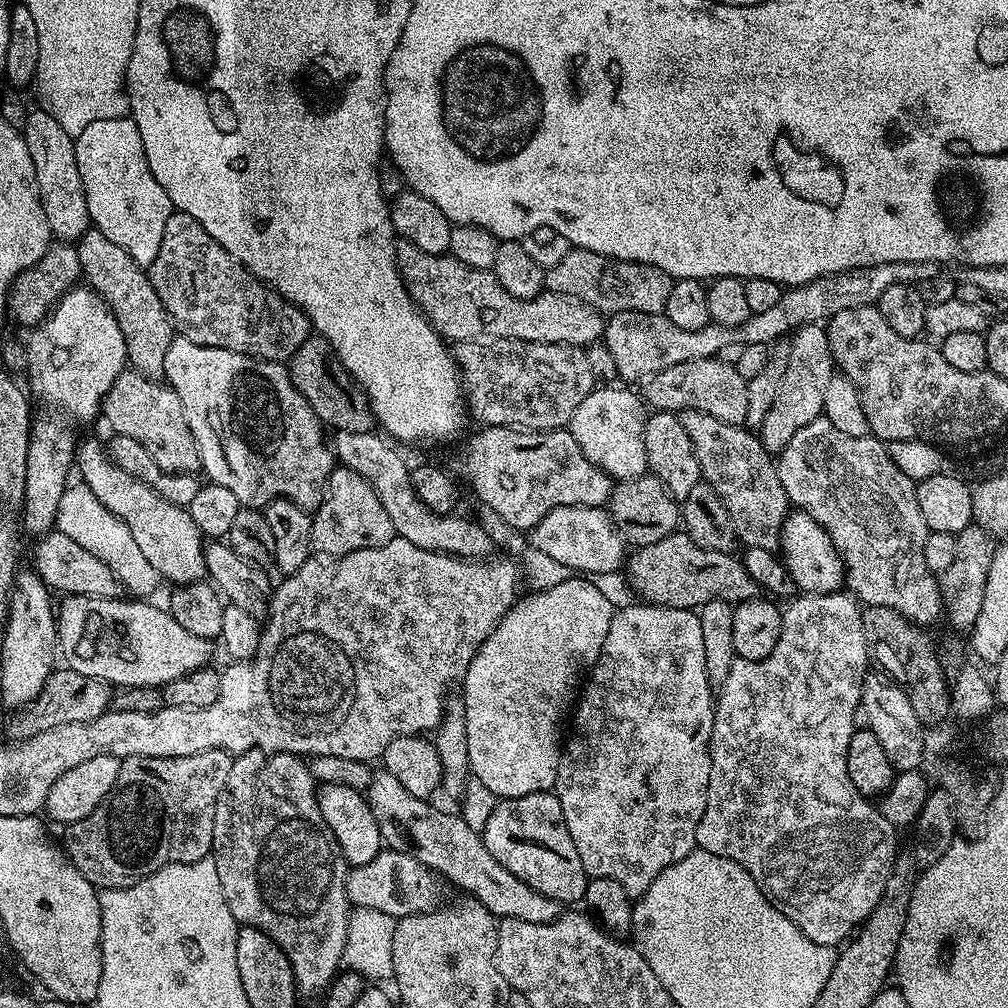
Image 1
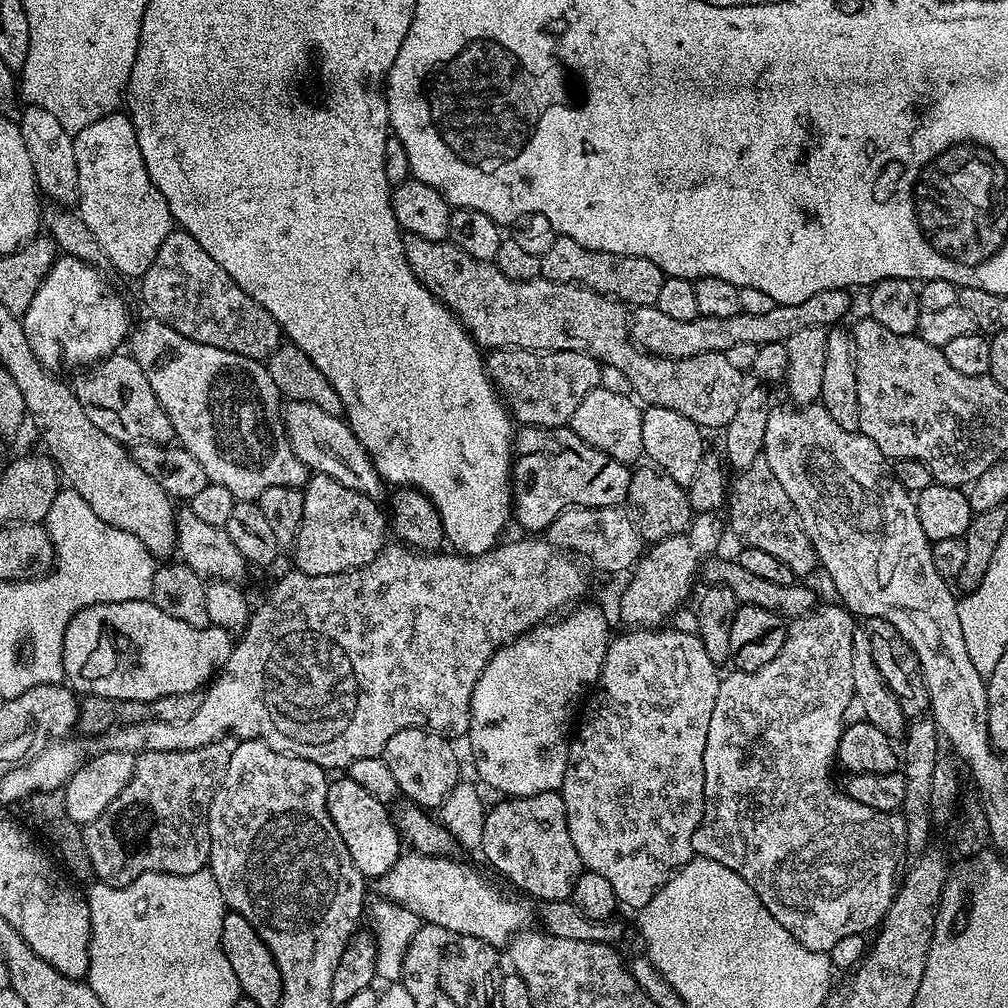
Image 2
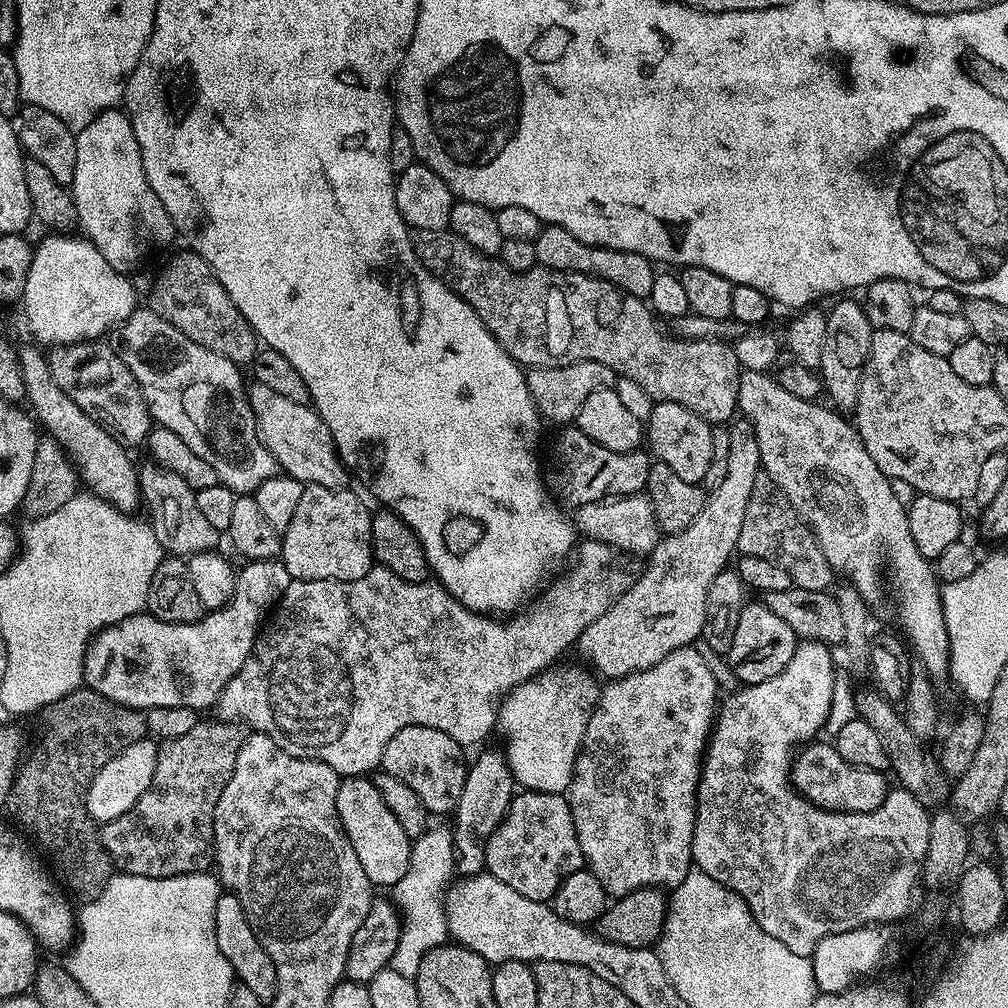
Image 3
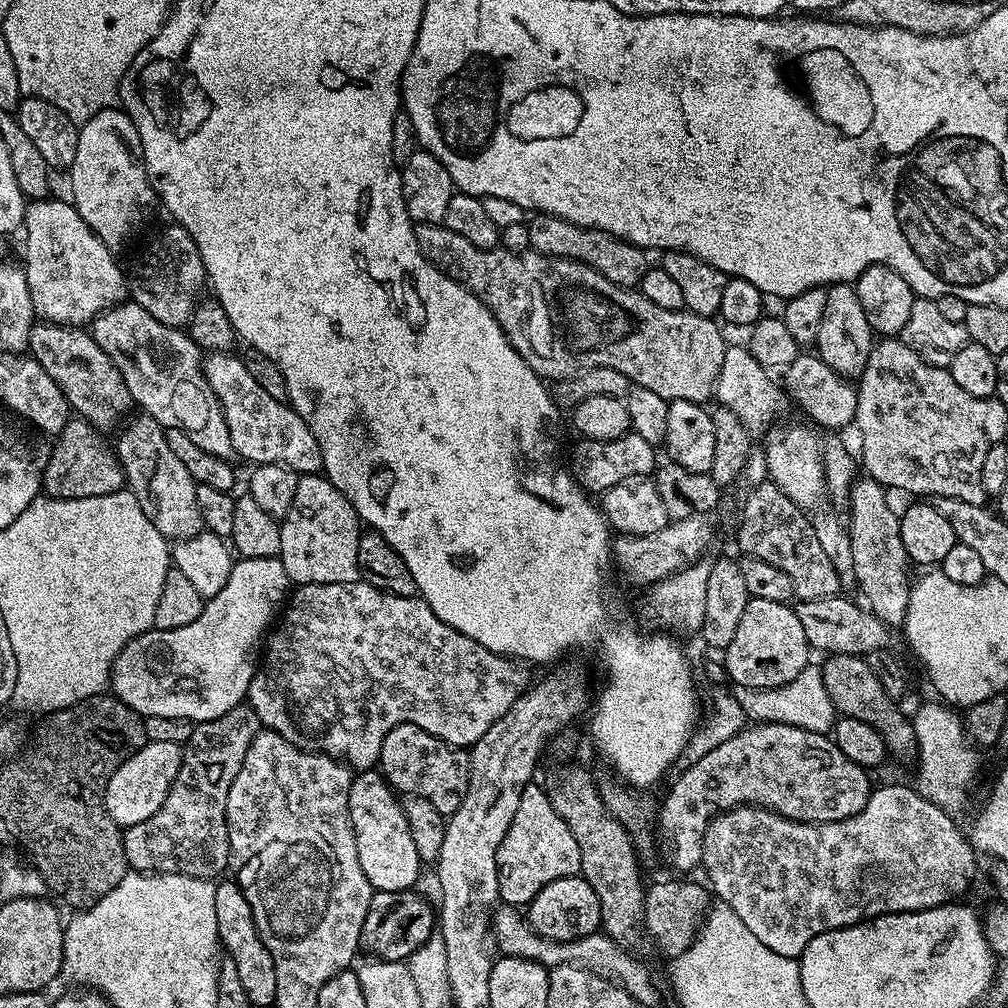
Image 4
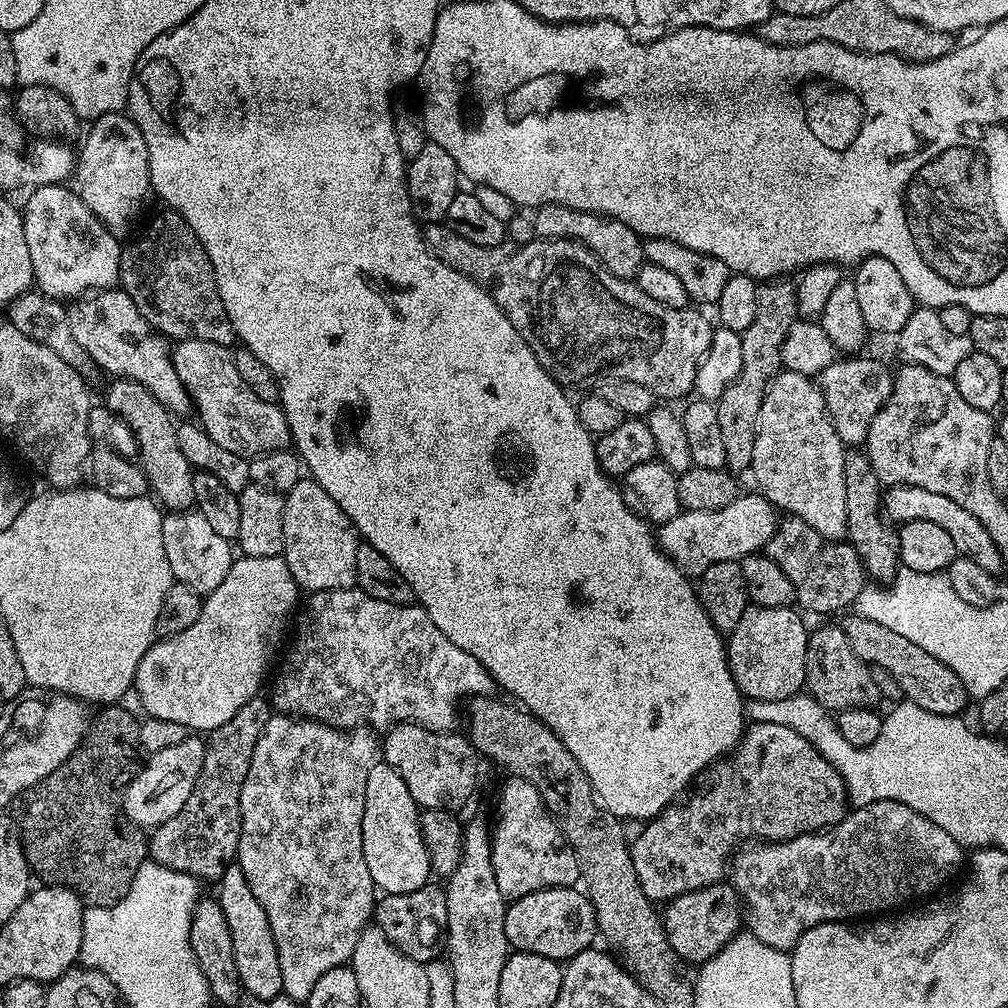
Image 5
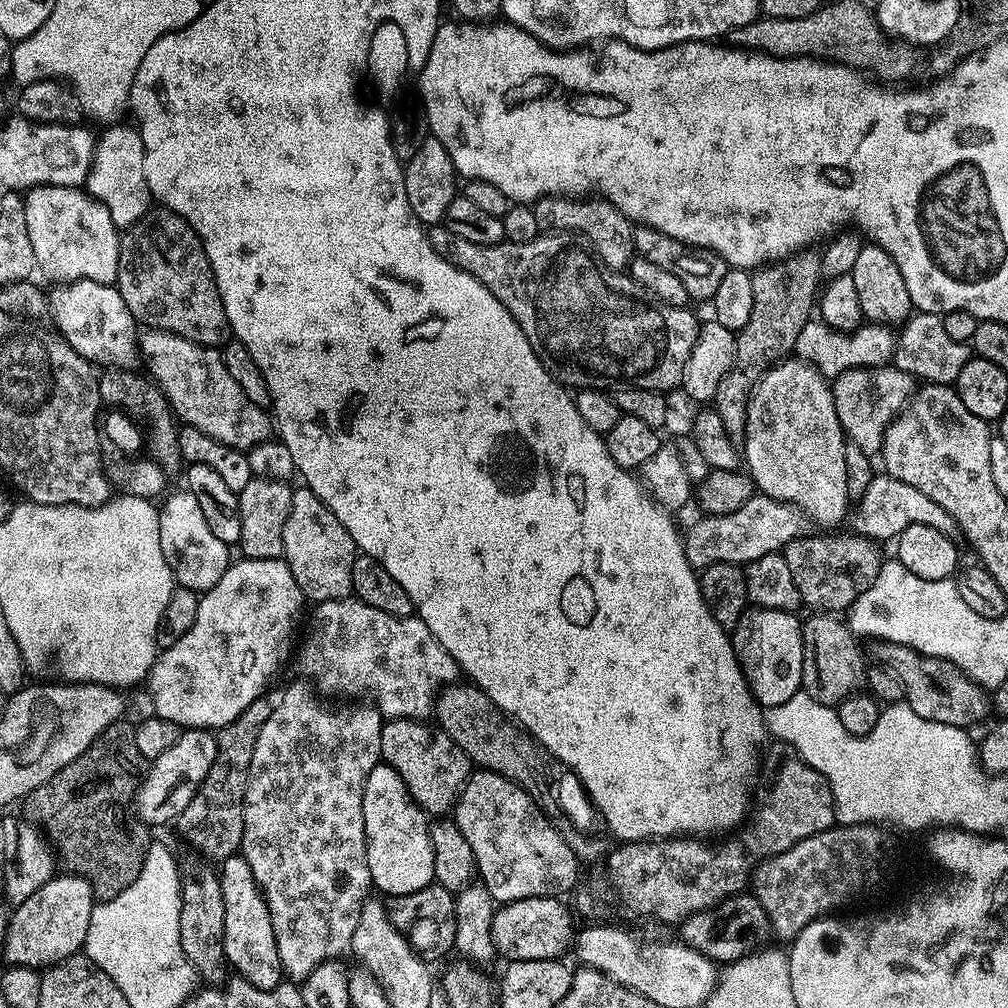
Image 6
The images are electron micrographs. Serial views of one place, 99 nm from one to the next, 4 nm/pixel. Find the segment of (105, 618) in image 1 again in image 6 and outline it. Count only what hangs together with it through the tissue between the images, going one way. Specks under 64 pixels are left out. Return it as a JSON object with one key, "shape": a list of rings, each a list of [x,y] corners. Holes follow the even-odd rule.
{"shape":[[[241,558],[229,563],[228,569],[224,571],[222,578],[218,578],[215,586],[200,596],[198,618],[194,622],[194,626],[190,626],[190,630],[186,630],[186,634],[182,634],[182,638],[178,638],[178,642],[174,642],[174,646],[163,649],[157,655],[152,671],[148,673],[146,687],[152,691],[152,704],[156,707],[153,708],[155,715],[174,722],[182,730],[191,730],[193,728],[219,730],[225,728],[230,722],[234,722],[234,718],[238,718],[238,714],[242,714],[242,710],[246,710],[246,706],[250,706],[250,702],[261,699],[267,693],[264,691],[267,690],[268,683],[275,678],[276,671],[280,668],[280,663],[287,658],[288,651],[292,648],[292,635],[296,632],[296,623],[299,622],[300,611],[304,607],[306,607],[306,601],[302,590],[298,586],[298,582],[294,582],[294,574],[290,574],[290,566],[283,558],[279,560],[249,560]]]}

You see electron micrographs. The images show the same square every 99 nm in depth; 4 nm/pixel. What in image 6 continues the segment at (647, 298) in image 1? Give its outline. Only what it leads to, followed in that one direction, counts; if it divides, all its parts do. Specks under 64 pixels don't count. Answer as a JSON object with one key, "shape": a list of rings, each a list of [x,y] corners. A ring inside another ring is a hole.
{"shape":[[[571,195],[544,196],[531,205],[534,218],[538,218],[541,233],[566,232],[579,234],[588,241],[596,255],[606,262],[606,266],[617,270],[624,270],[632,263],[634,249],[632,247],[631,220],[626,219],[622,213],[607,198],[573,198]]]}

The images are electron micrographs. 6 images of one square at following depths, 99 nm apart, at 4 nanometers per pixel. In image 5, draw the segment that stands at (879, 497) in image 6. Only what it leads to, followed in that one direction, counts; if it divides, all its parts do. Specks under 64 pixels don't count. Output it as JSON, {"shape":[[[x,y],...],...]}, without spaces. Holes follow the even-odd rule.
{"shape":[[[894,484],[883,493],[882,512],[896,526],[915,520],[934,522],[937,526],[942,526],[942,530],[946,530],[946,534],[950,534],[959,555],[968,556],[974,562],[978,562],[978,566],[983,566],[984,569],[991,572],[999,573],[1001,571],[1000,551],[994,538],[990,538],[990,534],[986,534],[982,522],[978,522],[978,518],[974,518],[974,514],[970,514],[970,510],[962,510],[962,506],[958,506],[958,502],[950,502],[950,498],[946,498],[942,494],[922,490],[922,486]]]}

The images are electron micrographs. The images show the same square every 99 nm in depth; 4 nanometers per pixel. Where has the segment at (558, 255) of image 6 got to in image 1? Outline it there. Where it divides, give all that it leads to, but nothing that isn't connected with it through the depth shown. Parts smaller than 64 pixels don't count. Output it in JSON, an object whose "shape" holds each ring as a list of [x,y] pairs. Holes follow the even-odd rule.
{"shape":[[[397,239],[396,267],[412,301],[448,342],[483,338],[587,346],[597,343],[604,335],[605,317],[581,300],[547,290],[538,298],[519,300],[502,290],[502,282],[490,270],[474,270],[450,254],[426,254],[414,242]],[[714,356],[670,366],[670,370],[651,376],[642,388],[642,396],[649,409],[677,414],[682,410],[702,410],[702,414],[738,425],[743,425],[746,418],[747,393],[748,382],[738,374],[736,365],[722,362]]]}

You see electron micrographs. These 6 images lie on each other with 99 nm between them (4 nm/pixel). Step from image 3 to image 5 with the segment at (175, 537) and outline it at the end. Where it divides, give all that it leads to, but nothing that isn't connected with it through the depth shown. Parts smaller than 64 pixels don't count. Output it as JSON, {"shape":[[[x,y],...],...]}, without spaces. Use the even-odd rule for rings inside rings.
{"shape":[[[116,378],[108,388],[106,407],[113,417],[124,420],[124,424],[136,435],[136,444],[140,447],[138,463],[148,479],[151,495],[165,509],[183,512],[194,505],[194,482],[191,464],[182,458],[182,450],[178,450],[177,421],[173,413],[168,411],[146,386],[127,378]]]}

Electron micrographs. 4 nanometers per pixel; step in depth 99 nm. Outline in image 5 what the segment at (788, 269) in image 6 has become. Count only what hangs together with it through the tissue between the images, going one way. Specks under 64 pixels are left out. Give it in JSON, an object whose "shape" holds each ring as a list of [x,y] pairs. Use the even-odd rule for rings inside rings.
{"shape":[[[777,278],[761,283],[756,289],[758,310],[754,310],[754,322],[740,333],[742,346],[742,370],[730,386],[715,401],[718,410],[718,426],[722,429],[722,443],[726,446],[724,468],[733,474],[747,473],[754,458],[754,434],[758,422],[758,410],[762,406],[764,391],[772,379],[780,375],[782,342],[786,342],[786,330],[794,326],[798,318],[796,310],[796,285],[791,279]]]}

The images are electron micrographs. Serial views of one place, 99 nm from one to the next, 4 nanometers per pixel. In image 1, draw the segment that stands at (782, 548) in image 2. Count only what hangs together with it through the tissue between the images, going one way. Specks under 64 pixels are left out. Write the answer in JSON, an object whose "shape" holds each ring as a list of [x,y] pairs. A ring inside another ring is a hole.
{"shape":[[[682,410],[678,415],[690,438],[690,446],[694,446],[694,458],[698,458],[700,463],[700,475],[703,483],[712,484],[714,490],[722,498],[722,502],[734,522],[737,541],[750,548],[779,549],[780,531],[785,518],[788,517],[790,501],[782,486],[780,469],[773,453],[768,452],[759,435],[753,434],[747,427],[727,424],[710,414],[702,414],[702,410]]]}

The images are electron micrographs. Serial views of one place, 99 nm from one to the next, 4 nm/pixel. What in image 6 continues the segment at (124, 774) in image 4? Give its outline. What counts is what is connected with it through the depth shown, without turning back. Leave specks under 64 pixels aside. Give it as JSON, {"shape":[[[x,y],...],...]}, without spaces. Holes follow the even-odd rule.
{"shape":[[[206,728],[181,731],[178,742],[162,754],[162,758],[151,761],[146,775],[136,792],[136,808],[145,824],[168,824],[179,821],[182,810],[190,806],[194,794],[210,774],[210,766],[216,761],[216,732]]]}

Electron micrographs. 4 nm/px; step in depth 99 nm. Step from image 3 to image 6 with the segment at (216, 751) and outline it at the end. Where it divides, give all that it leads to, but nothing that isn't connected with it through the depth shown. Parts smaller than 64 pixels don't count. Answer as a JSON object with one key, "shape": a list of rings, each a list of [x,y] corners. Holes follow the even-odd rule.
{"shape":[[[261,698],[250,702],[234,722],[216,732],[216,761],[210,766],[210,774],[194,794],[190,806],[182,810],[178,827],[185,838],[193,844],[199,855],[213,861],[223,862],[240,852],[242,830],[244,829],[244,799],[250,774],[250,758],[254,758],[254,742],[270,718],[273,701]]]}

